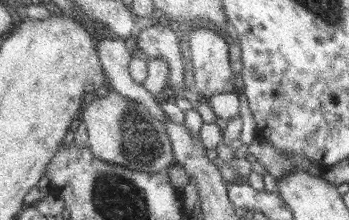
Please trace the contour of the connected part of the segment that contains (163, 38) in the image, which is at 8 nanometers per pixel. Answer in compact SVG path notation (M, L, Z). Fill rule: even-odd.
M161 21L146 29L136 29L136 34L139 54L150 59L161 58L170 69L168 83L171 89L185 89L185 61L179 38L172 26Z

